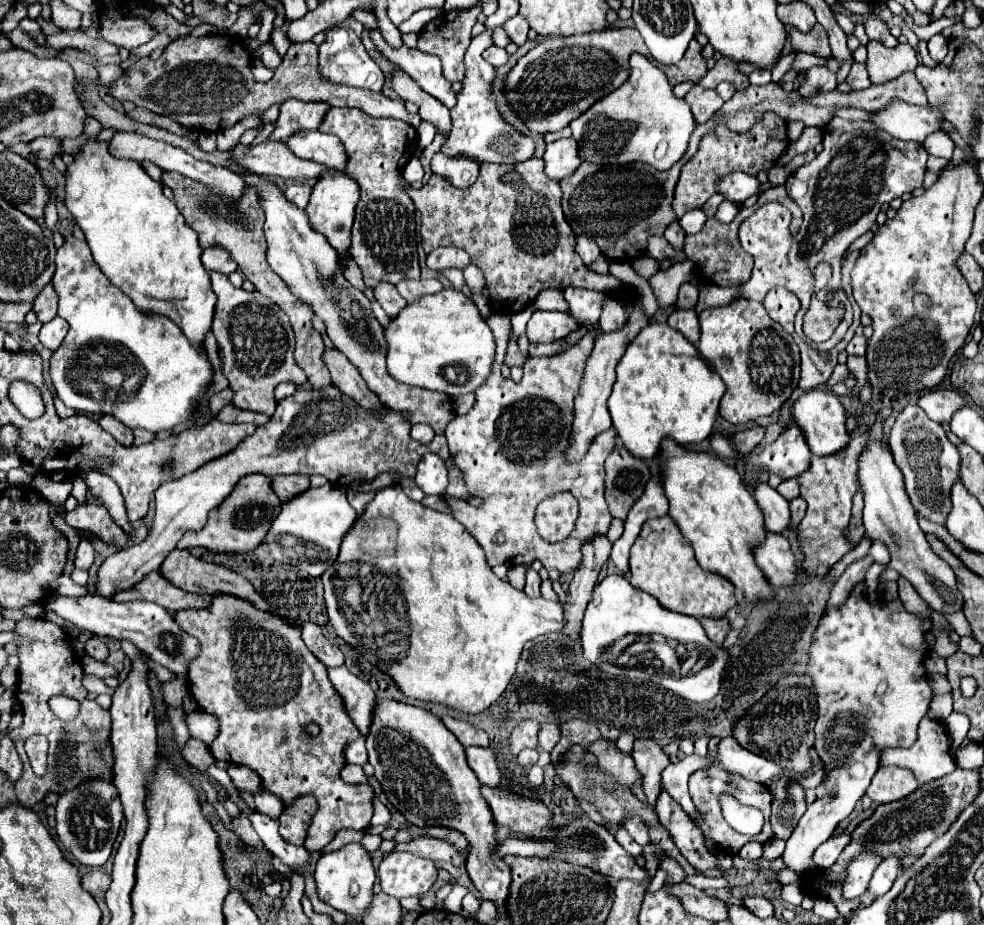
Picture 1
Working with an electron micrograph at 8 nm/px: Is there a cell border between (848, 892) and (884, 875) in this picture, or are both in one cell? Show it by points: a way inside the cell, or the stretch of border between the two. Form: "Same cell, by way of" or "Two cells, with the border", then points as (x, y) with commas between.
Two cells, with the border (866, 894), (869, 881), (871, 880), (871, 877), (873, 876), (875, 869), (877, 869), (877, 867), (882, 863), (882, 860)

